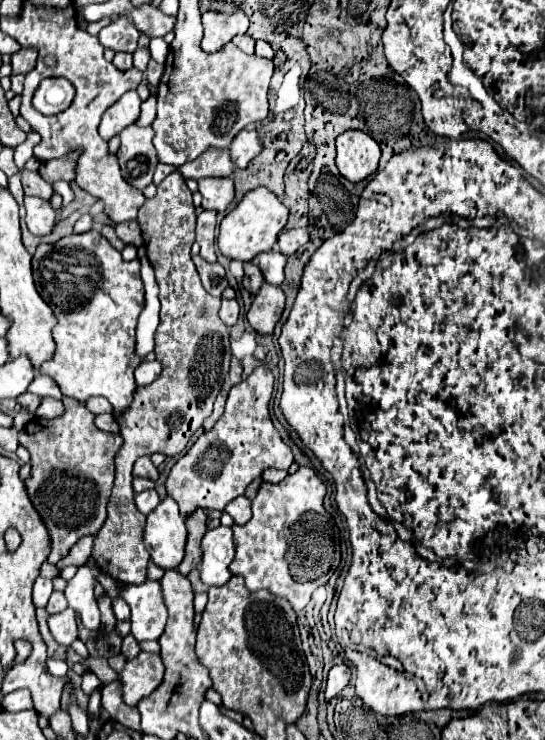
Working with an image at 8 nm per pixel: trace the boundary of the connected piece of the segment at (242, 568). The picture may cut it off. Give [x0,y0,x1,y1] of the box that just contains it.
[229,466,341,612]

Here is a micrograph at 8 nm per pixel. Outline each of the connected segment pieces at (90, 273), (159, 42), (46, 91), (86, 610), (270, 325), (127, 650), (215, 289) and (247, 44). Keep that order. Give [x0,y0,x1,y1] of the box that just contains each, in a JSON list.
[[33,230,145,414],[149,38,169,64],[33,78,75,114],[65,566,101,630],[247,282,285,334],[121,634,141,660],[193,254,227,296],[233,34,255,54]]

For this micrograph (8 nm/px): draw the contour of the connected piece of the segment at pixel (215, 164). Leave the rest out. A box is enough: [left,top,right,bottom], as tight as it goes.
[179,150,233,180]

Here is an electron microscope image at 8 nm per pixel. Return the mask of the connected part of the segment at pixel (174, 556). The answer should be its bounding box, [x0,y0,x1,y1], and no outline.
[145,498,187,570]

